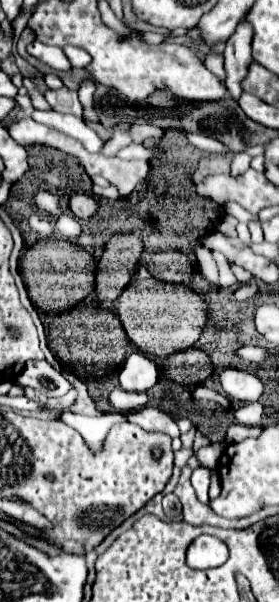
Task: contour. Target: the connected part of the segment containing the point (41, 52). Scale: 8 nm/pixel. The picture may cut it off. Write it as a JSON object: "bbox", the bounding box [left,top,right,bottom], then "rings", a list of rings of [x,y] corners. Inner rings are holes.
{"bbox":[28,41,70,71],"rings":[[[34,41],[28,45],[28,53],[34,55],[36,59],[40,59],[42,63],[50,65],[56,71],[70,71],[70,59],[66,57],[66,53],[60,47],[46,47],[40,41]]]}

